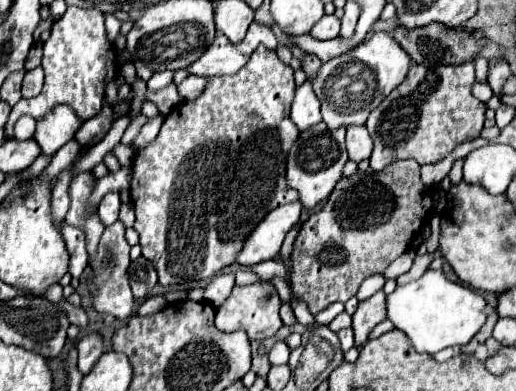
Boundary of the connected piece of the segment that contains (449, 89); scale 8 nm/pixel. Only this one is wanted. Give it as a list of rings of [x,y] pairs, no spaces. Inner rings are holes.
[[[473,61],[459,65],[439,65],[427,69],[413,65],[405,81],[391,91],[385,101],[371,111],[367,129],[373,137],[371,169],[381,171],[395,159],[415,159],[419,165],[443,159],[457,143],[479,137],[485,121],[487,105],[471,95],[475,81]]]

